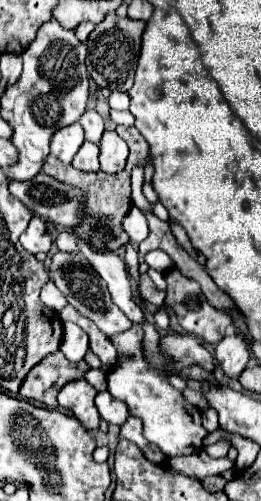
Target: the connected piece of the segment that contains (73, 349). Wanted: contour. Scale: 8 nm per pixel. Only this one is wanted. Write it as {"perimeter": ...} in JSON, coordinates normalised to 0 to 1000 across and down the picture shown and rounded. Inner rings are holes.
{"perimeter":[[[249,641],[241,645],[241,677],[234,677],[226,701],[272,725],[295,725],[333,705],[333,697],[341,697],[341,673],[333,673],[333,665],[310,653],[295,653],[287,645]]]}

